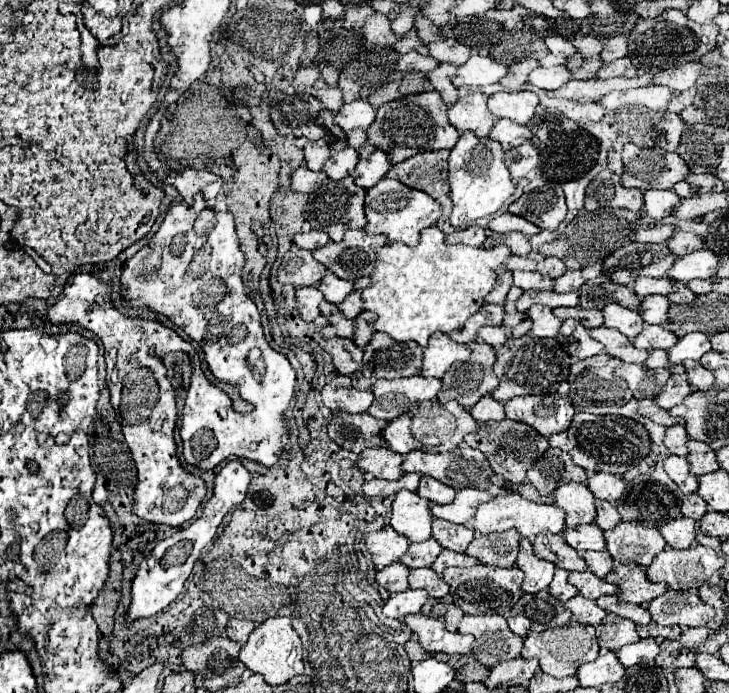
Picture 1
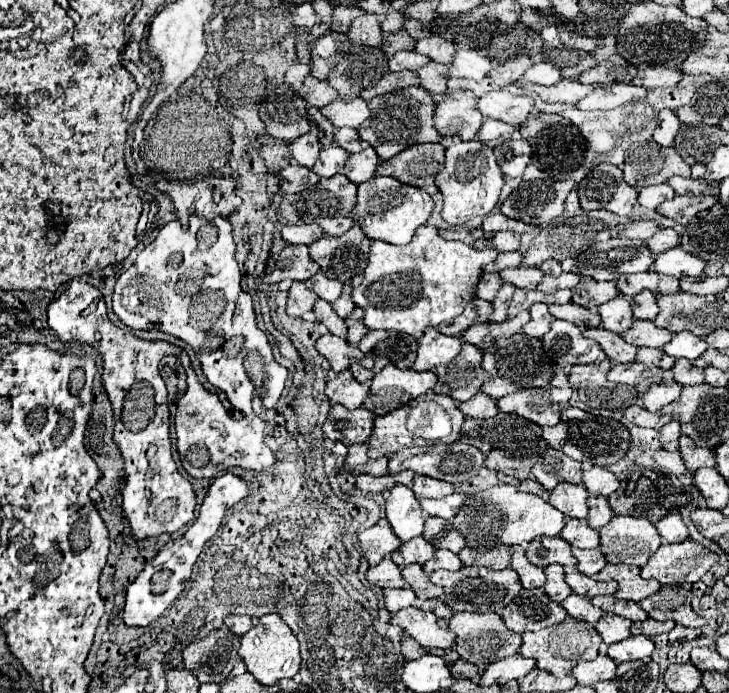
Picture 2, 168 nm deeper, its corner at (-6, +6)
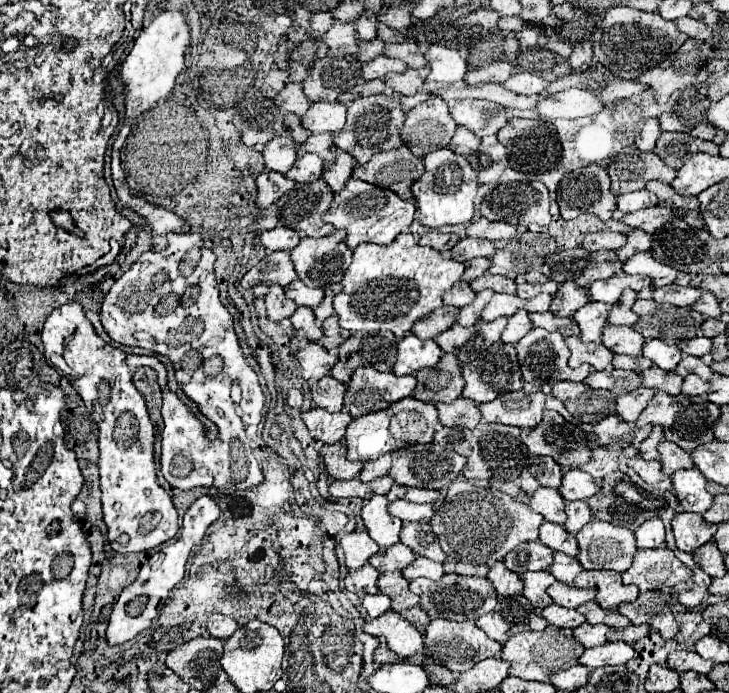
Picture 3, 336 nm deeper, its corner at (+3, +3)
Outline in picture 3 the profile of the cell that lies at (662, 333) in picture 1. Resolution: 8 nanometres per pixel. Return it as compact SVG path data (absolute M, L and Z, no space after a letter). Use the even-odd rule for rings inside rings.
M610 326L602 330L602 344L614 354L638 356L644 346L644 338L632 326Z

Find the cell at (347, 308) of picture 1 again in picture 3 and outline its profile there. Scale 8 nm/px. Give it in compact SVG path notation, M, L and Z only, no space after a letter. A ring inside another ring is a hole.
M326 288L324 292L326 292L326 294L324 294L322 304L320 304L318 308L314 308L314 316L316 316L316 320L318 320L320 324L322 324L328 316L334 314L334 310L332 310L332 298L334 298L334 292L332 292L330 288Z

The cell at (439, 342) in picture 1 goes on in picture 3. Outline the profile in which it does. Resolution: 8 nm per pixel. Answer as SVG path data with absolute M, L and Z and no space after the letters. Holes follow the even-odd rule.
M412 334L404 336L396 348L398 348L398 356L396 356L396 362L392 368L392 372L396 376L414 374L420 368L430 368L442 356L442 350L438 348L438 344L434 340L420 340Z

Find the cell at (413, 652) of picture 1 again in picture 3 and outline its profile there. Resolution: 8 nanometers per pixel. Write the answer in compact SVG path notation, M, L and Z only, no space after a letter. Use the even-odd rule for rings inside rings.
M380 642L380 646L374 650L374 662L378 662L378 664L386 664L386 662L390 664L390 662L400 662L400 660L402 658L398 654L390 652L384 642Z

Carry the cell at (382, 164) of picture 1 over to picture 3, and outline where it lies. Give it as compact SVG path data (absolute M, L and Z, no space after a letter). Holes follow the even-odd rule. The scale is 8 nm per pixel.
M338 152L332 162L324 162L322 178L326 180L326 184L330 184L334 192L338 192L344 188L344 182L350 178L352 168L354 168L354 158L346 152Z

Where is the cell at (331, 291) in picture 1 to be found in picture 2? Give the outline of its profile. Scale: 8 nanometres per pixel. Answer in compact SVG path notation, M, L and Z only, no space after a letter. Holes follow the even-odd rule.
M319 271L317 275L313 275L313 277L309 279L309 283L311 283L311 289L313 289L321 299L325 299L325 301L329 301L329 303L333 303L333 301L341 295L341 289L343 289L343 283L341 283L341 281L329 279L323 271Z

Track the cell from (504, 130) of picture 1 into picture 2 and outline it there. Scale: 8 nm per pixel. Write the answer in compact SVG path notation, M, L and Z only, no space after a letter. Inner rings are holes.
M485 119L481 131L477 133L477 139L485 141L491 147L497 147L499 143L505 143L507 139L511 139L517 131L519 131L519 127L513 127L503 121L495 121L495 119Z

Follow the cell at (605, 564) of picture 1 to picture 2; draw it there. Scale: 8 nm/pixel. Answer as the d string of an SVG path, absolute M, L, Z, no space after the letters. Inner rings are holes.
M573 549L577 563L577 569L581 573L587 573L589 577L595 577L605 565L607 561L603 559L603 553L599 549Z

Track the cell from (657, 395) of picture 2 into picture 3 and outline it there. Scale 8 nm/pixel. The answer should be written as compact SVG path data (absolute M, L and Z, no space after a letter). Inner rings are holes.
M636 388L620 398L616 398L616 414L620 416L620 420L624 422L636 422L636 418L640 416L640 412L648 406L650 398L656 394L654 388Z

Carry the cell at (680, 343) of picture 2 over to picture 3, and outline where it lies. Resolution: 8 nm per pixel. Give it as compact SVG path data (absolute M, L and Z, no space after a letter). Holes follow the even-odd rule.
M656 338L656 340L648 340L642 346L642 356L652 360L654 366L658 366L666 372L672 372L680 362L680 348L678 346L668 346L668 344L664 344L662 340Z

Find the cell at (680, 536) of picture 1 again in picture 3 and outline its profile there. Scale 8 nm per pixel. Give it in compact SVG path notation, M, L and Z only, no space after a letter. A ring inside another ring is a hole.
M660 518L646 520L634 530L638 548L666 548L664 544L664 524Z

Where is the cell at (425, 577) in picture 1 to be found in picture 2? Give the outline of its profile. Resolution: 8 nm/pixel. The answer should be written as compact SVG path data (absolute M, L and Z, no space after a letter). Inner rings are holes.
M415 563L415 567L413 565L403 567L403 579L405 581L407 581L407 575L409 575L411 589L417 593L417 597L431 599L431 597L441 597L443 595L443 587L441 585L433 585L431 579L429 579L429 575L417 563Z

